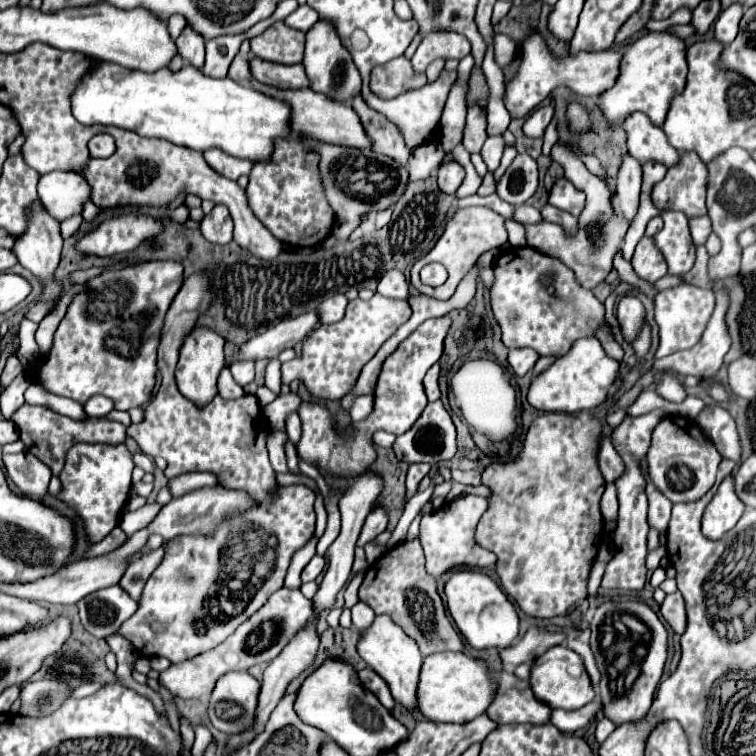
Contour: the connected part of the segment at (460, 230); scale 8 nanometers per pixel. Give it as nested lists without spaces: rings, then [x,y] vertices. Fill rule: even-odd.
[[[466,207],[466,209],[458,209],[452,219],[446,221],[444,225],[444,233],[440,235],[440,239],[436,241],[434,249],[424,255],[420,261],[414,263],[412,271],[410,271],[410,283],[424,295],[430,295],[434,299],[450,299],[460,283],[460,279],[468,273],[468,269],[476,263],[476,259],[480,257],[480,253],[484,251],[490,251],[490,249],[498,249],[504,245],[504,239],[506,239],[506,229],[504,229],[504,217],[494,213],[492,209],[488,207]],[[432,261],[438,261],[446,267],[448,271],[448,281],[440,287],[428,287],[428,285],[422,285],[420,283],[420,277],[418,277],[418,271],[426,265],[426,263],[432,263]]]

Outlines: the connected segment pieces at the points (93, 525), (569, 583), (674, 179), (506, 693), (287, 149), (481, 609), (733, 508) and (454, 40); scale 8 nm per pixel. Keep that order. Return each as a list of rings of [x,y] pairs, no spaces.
[[[76,443],[66,453],[64,469],[60,473],[62,491],[58,493],[58,499],[80,517],[90,543],[100,543],[118,525],[132,487],[132,469],[134,463],[130,451],[122,443]]]
[[[546,413],[534,419],[524,439],[524,449],[516,461],[494,461],[482,473],[482,485],[486,485],[492,495],[488,497],[486,513],[478,523],[476,541],[498,557],[502,589],[510,601],[530,617],[552,619],[564,615],[570,605],[586,599],[588,573],[596,559],[604,529],[600,497],[606,489],[606,481],[598,469],[602,429],[604,425],[598,417],[584,421],[576,415]]]
[[[692,153],[682,155],[682,165],[676,165],[666,173],[666,177],[658,183],[658,189],[654,189],[654,203],[662,211],[678,209],[686,213],[688,217],[706,215],[706,165],[698,161]]]
[[[508,671],[498,673],[498,687],[492,703],[484,711],[494,723],[532,723],[544,725],[550,721],[550,707],[538,701],[528,681],[520,681]]]
[[[278,139],[278,141],[274,141],[272,157],[268,161],[256,161],[250,171],[250,183],[246,187],[250,207],[252,207],[254,215],[258,215],[260,221],[266,225],[266,229],[286,245],[316,247],[332,233],[332,225],[334,225],[336,217],[334,217],[334,211],[324,195],[318,165],[320,165],[320,157],[316,151],[306,149],[296,139]]]
[[[458,569],[450,575],[444,585],[446,605],[456,621],[460,633],[474,649],[486,647],[510,647],[512,641],[518,637],[518,613],[516,607],[508,601],[504,591],[484,573],[472,569]]]
[[[726,477],[702,515],[704,537],[720,539],[726,531],[730,531],[738,523],[742,513],[744,505],[742,501],[738,501],[738,495],[734,493],[734,481],[732,477]]]
[[[434,31],[424,37],[420,43],[418,51],[412,57],[412,65],[416,71],[426,71],[426,67],[438,59],[462,59],[470,53],[470,43],[466,37],[456,35],[456,33],[444,33],[444,31]]]

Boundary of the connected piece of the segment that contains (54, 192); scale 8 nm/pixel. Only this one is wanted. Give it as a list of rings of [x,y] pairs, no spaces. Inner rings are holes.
[[[52,171],[40,177],[38,195],[50,215],[64,221],[74,213],[82,213],[82,203],[90,199],[90,187],[74,173]]]

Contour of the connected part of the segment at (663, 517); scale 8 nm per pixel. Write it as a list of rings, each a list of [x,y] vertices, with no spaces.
[[[646,457],[640,461],[640,471],[646,479],[646,497],[648,497],[648,523],[656,529],[656,531],[662,531],[662,529],[668,529],[668,521],[670,521],[670,509],[672,509],[672,503],[662,497],[662,493],[654,487],[654,483],[650,481],[648,477],[648,463],[646,463]]]

